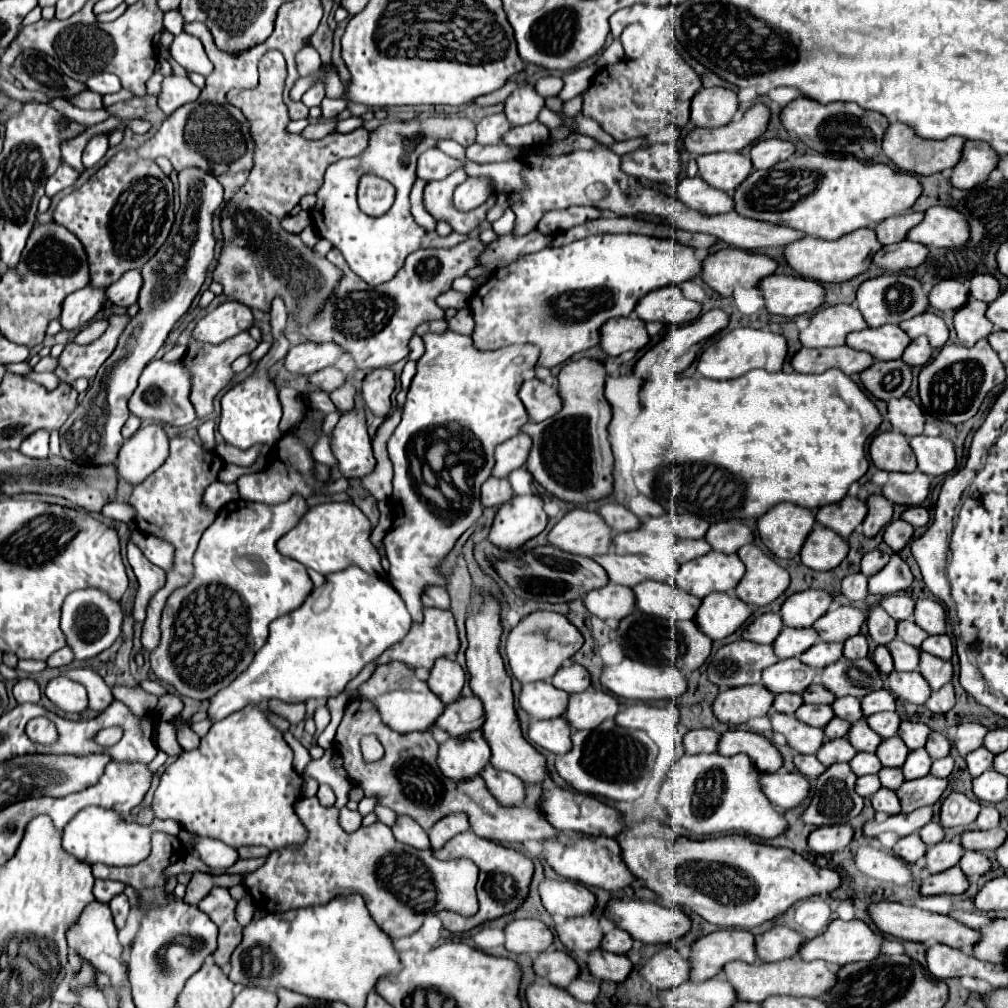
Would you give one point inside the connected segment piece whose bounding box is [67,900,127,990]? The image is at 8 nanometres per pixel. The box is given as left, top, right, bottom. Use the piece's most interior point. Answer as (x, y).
(95, 937)

